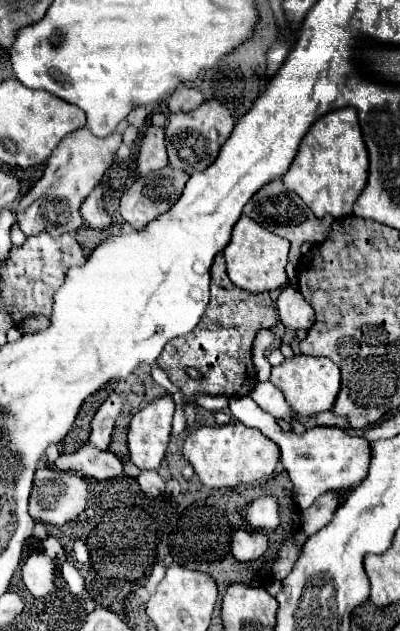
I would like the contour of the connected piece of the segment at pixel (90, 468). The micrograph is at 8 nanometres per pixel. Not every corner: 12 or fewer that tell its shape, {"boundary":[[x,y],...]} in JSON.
{"boundary":[[91,444],[61,454],[57,468],[97,480],[123,474],[113,452]]}

